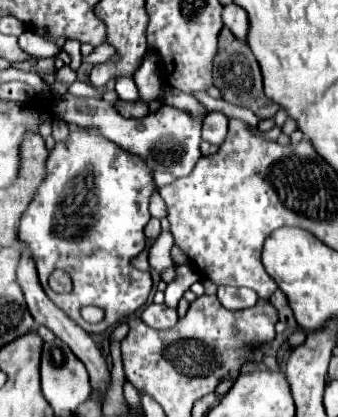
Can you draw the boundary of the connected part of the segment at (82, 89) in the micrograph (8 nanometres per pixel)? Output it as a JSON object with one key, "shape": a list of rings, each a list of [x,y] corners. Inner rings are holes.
{"shape":[[[75,80],[71,86],[69,86],[69,92],[75,94],[75,96],[95,96],[95,98],[101,98],[101,94],[97,94],[97,90],[85,82],[79,82]]]}

